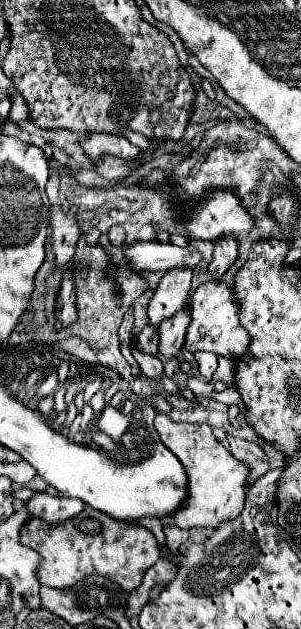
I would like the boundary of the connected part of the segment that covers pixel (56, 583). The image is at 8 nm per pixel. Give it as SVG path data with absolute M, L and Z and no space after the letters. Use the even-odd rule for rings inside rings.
M85 507L83 515L77 515L61 525L47 525L39 519L31 519L21 529L21 543L25 547L35 549L43 557L43 563L39 567L39 581L41 585L55 589L71 587L79 579L85 579L87 575L103 575L117 583L121 589L133 591L143 581L145 571L159 561L159 545L149 529L141 525L115 521L109 515L91 507ZM85 517L97 519L103 531L99 535L83 533L79 529L79 523Z

